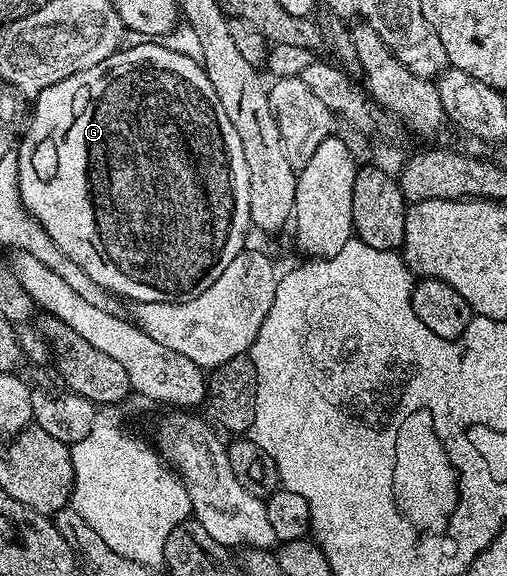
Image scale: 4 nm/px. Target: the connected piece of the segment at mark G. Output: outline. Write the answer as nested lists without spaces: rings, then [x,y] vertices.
[[[162,42],[138,43],[142,44],[134,44],[131,48],[123,47],[121,50],[113,52],[108,58],[104,58],[104,62],[100,62],[88,70],[80,70],[80,74],[72,74],[68,78],[64,78],[64,82],[56,82],[56,86],[48,86],[36,97],[33,101],[34,113],[30,116],[30,129],[27,130],[23,140],[21,137],[16,148],[18,153],[18,189],[26,211],[42,225],[48,238],[52,238],[54,245],[65,256],[72,258],[72,262],[76,262],[76,266],[80,266],[80,270],[84,270],[84,274],[88,274],[88,278],[92,278],[92,282],[100,282],[102,289],[115,297],[123,296],[124,299],[130,300],[129,302],[134,304],[185,302],[196,298],[196,294],[204,294],[204,290],[208,290],[208,286],[212,286],[212,282],[216,282],[216,278],[220,278],[220,274],[224,274],[224,270],[228,270],[228,262],[232,262],[232,258],[236,258],[236,254],[240,254],[244,250],[245,244],[242,243],[246,240],[246,231],[251,231],[252,228],[250,211],[248,210],[248,166],[244,162],[244,146],[240,142],[239,136],[236,135],[236,129],[233,128],[232,122],[228,122],[228,114],[224,114],[224,106],[220,106],[220,98],[216,94],[216,90],[212,90],[212,82],[208,82],[208,74],[201,63],[184,54],[176,54],[176,50],[168,50],[165,43]]]

